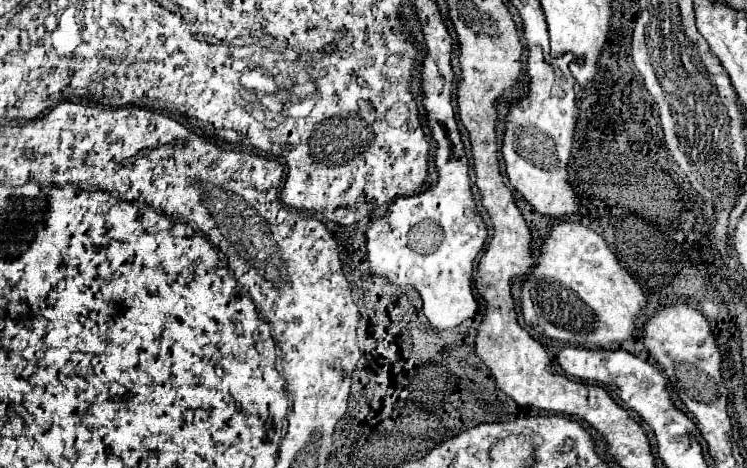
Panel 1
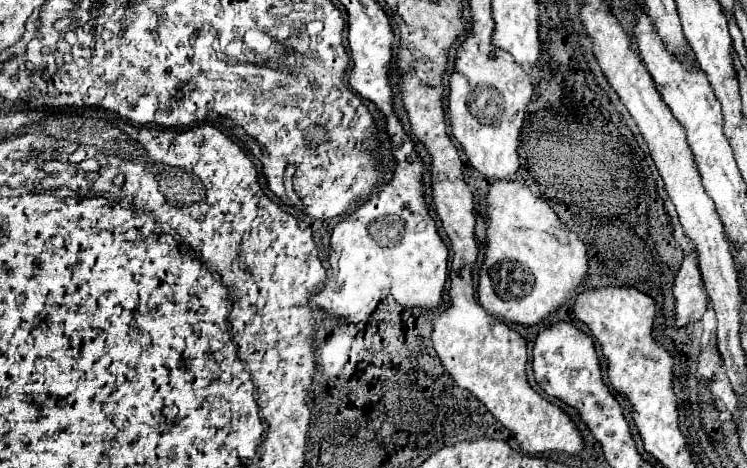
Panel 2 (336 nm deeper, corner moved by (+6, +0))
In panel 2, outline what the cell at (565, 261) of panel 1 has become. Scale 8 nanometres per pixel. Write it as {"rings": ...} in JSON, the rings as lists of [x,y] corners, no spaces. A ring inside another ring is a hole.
{"rings":[[[495,180],[489,184],[485,232],[487,232],[487,246],[485,246],[483,264],[479,268],[477,294],[481,306],[489,314],[505,318],[509,322],[533,326],[581,292],[581,282],[585,280],[589,268],[587,250],[583,242],[579,242],[579,238],[561,224],[561,220],[549,208],[547,202],[533,196],[523,184],[513,180],[509,182]]]}

